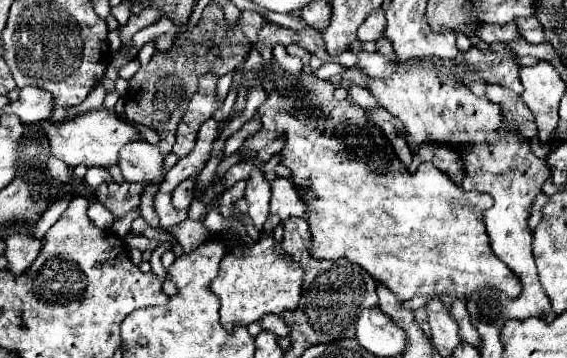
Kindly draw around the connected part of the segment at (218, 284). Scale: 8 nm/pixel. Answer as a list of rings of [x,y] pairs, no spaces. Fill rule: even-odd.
[[[262,233],[258,243],[252,245],[252,247],[234,249],[234,253],[228,253],[224,257],[224,261],[220,263],[220,273],[210,285],[214,295],[220,299],[220,323],[226,329],[232,329],[236,323],[250,325],[254,321],[260,321],[266,313],[282,315],[282,313],[286,313],[290,309],[298,309],[302,275],[304,275],[302,267],[292,257],[286,257],[286,253],[282,253],[280,243],[274,239],[274,233]]]

